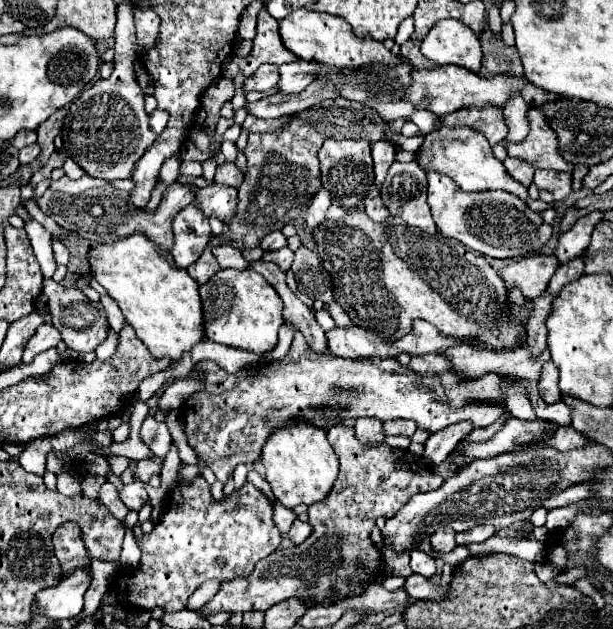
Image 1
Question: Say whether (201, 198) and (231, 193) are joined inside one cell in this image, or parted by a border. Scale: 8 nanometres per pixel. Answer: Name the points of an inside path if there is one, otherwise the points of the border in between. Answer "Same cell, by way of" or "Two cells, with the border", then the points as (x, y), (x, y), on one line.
Same cell, by way of (207, 204), (226, 190)

